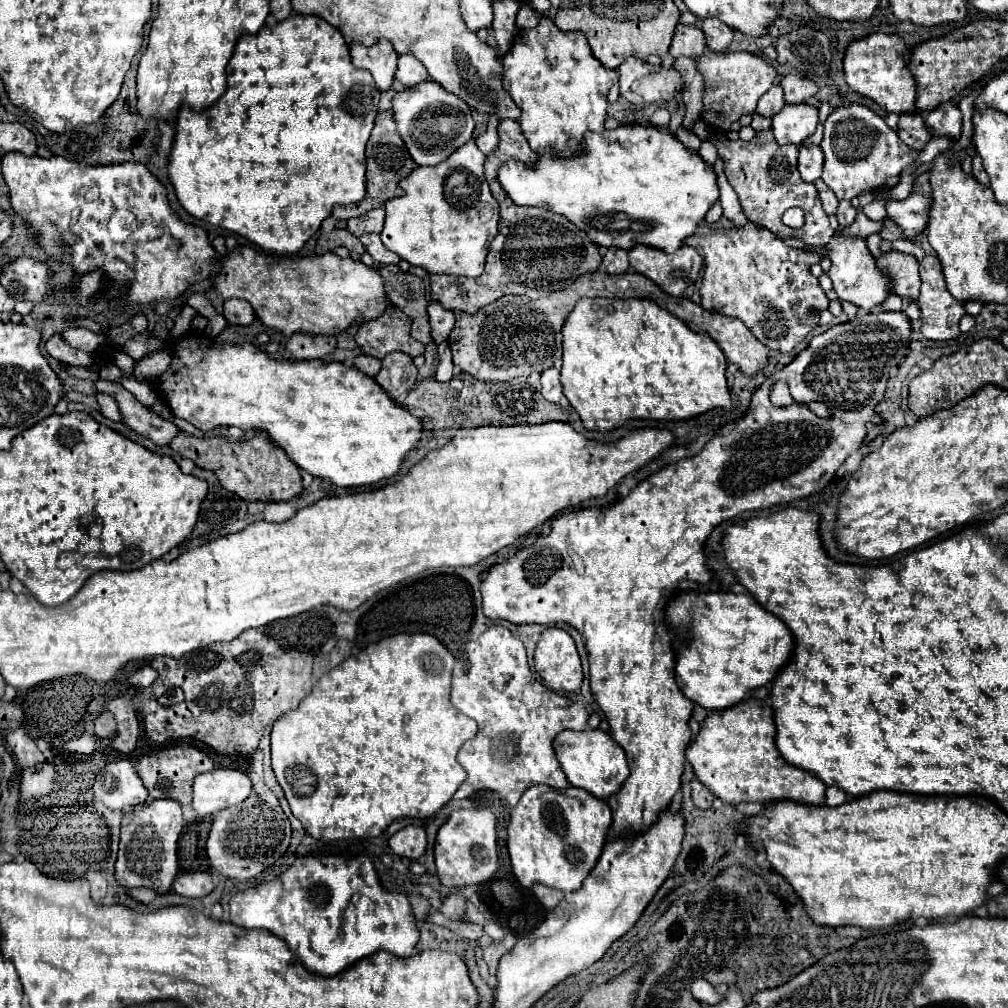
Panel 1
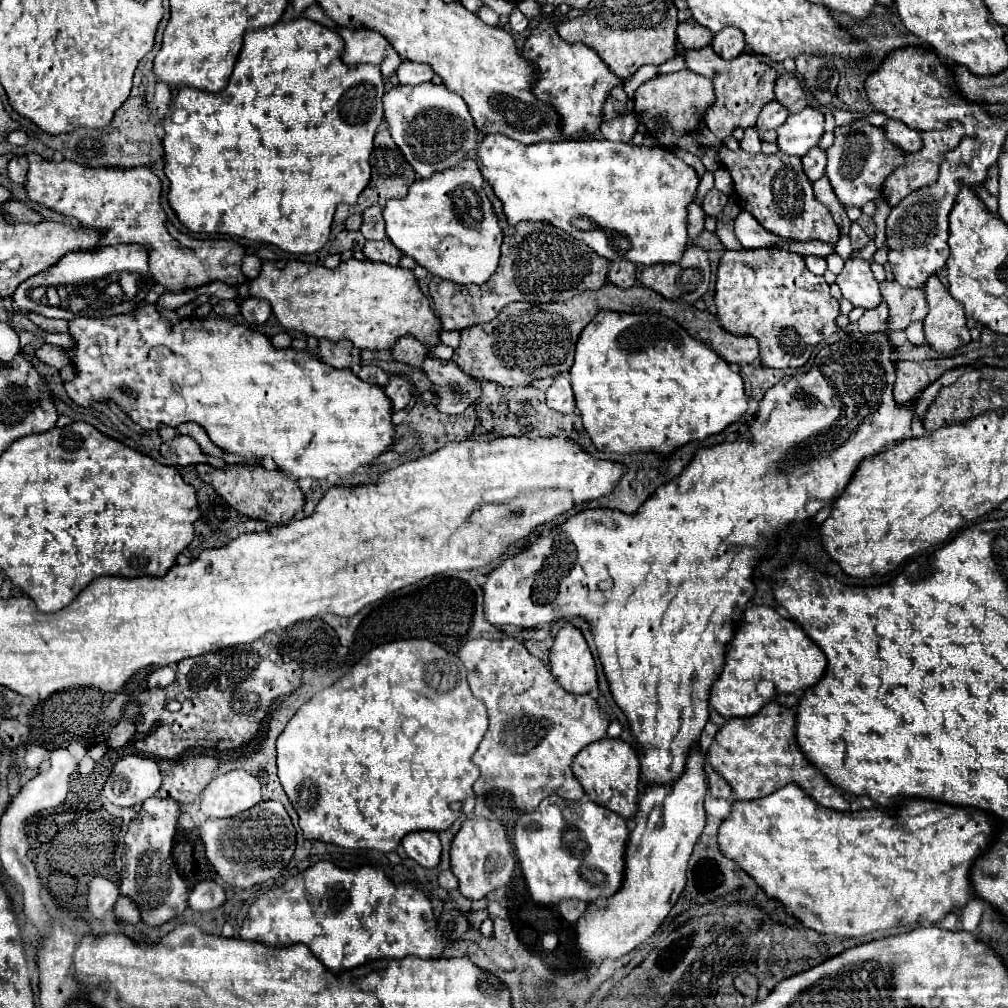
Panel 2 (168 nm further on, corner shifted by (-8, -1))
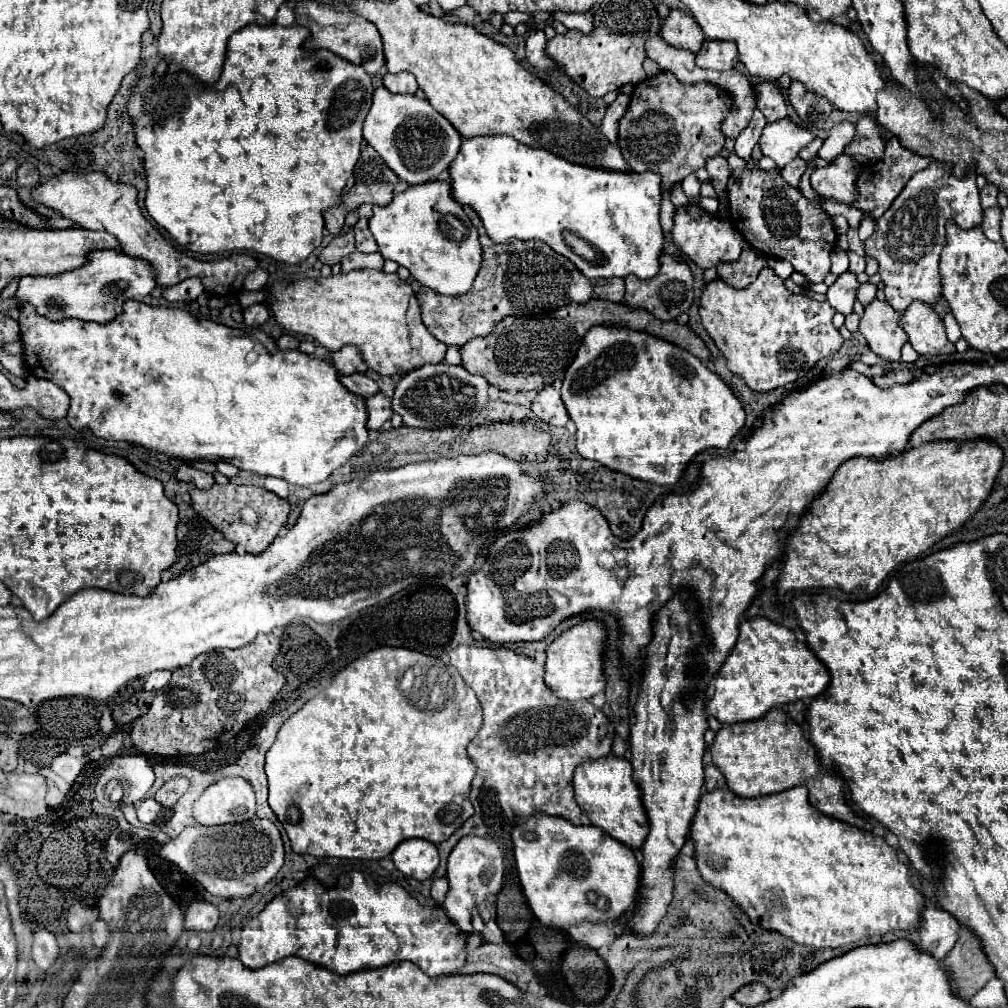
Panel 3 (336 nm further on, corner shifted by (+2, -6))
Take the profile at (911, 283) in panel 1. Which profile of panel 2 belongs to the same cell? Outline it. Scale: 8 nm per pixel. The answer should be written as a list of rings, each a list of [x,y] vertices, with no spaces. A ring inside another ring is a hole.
[[[895,280],[881,282],[881,296],[889,306],[887,330],[903,330],[913,320],[923,320],[927,316],[925,288],[905,288]]]

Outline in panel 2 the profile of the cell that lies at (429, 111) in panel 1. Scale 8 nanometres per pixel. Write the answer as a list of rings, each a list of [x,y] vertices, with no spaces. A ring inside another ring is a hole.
[[[445,84],[397,86],[383,96],[383,110],[395,144],[421,178],[459,164],[479,144],[477,128],[465,100]]]

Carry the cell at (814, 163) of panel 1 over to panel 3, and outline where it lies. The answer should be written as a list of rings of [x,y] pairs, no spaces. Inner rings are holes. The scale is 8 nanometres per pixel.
[[[797,157],[797,159],[793,159],[793,163],[785,165],[781,169],[781,177],[785,179],[785,183],[789,183],[791,187],[797,187],[801,175],[805,173],[805,165],[807,165],[807,161],[803,161],[801,157]]]

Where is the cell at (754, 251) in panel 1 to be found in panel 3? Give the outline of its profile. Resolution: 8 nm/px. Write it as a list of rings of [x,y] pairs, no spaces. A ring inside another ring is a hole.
[[[769,267],[759,273],[755,285],[741,291],[725,287],[719,279],[711,281],[701,295],[699,315],[705,331],[725,357],[727,369],[739,375],[751,391],[759,393],[797,381],[811,371],[819,359],[835,355],[845,343],[831,323],[835,311],[829,303],[789,293]]]

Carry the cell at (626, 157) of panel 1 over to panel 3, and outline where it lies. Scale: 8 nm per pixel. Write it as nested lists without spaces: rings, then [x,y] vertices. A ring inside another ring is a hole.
[[[485,135],[465,139],[451,167],[451,197],[459,205],[469,205],[477,211],[487,229],[487,235],[495,243],[509,239],[539,239],[547,243],[555,253],[567,257],[587,279],[627,277],[629,273],[639,279],[651,279],[659,271],[659,255],[663,249],[663,231],[659,227],[661,205],[661,177],[657,173],[619,173],[619,171],[593,171],[565,163],[561,157],[517,143],[509,135]],[[573,233],[595,247],[597,259],[585,261],[573,253],[565,243],[565,235]]]

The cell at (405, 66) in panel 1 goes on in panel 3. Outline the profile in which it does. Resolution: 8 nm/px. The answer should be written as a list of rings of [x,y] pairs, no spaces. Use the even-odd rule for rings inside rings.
[[[387,73],[383,77],[383,85],[391,91],[391,93],[415,93],[417,91],[417,81],[411,73]]]

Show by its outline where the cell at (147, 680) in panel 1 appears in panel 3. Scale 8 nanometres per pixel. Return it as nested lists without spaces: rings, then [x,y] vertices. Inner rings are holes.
[[[155,671],[147,677],[143,689],[145,691],[159,691],[169,683],[169,679],[171,679],[171,671]]]

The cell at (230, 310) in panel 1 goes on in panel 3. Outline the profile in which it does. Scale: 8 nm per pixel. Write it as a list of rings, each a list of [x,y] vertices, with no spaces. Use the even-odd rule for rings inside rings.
[[[251,305],[243,311],[243,317],[249,327],[263,325],[269,319],[269,309],[267,309],[267,305]]]

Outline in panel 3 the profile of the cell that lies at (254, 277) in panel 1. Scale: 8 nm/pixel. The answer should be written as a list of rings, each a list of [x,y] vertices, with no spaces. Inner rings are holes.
[[[351,271],[301,279],[297,285],[277,283],[271,309],[283,329],[313,337],[329,351],[339,351],[343,345],[359,347],[369,369],[379,375],[405,375],[425,363],[441,363],[447,351],[447,345],[439,343],[423,325],[411,285],[395,273]]]

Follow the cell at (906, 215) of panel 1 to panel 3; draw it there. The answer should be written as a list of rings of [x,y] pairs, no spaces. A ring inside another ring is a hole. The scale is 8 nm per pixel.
[[[931,163],[927,169],[915,173],[889,211],[877,219],[875,233],[865,241],[865,255],[877,259],[885,299],[895,311],[903,313],[913,301],[933,307],[943,297],[939,257],[947,245],[947,221],[955,221],[961,229],[973,229],[981,225],[983,209],[973,173],[969,173],[969,179],[953,179],[941,163]]]

